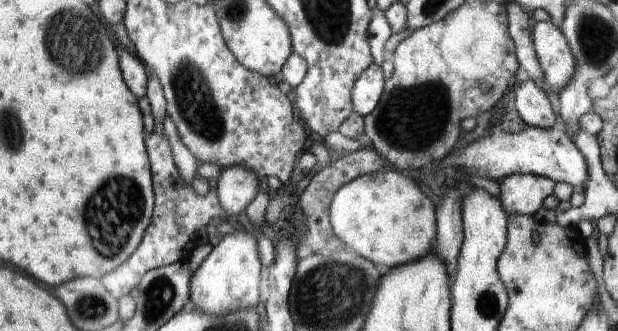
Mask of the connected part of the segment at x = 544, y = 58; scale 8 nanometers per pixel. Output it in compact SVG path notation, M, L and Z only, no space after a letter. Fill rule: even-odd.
M550 19L544 22L533 22L531 30L534 50L544 73L545 91L547 93L559 93L560 89L568 82L568 79L573 77L575 69L574 57L568 41L565 39L563 32Z

